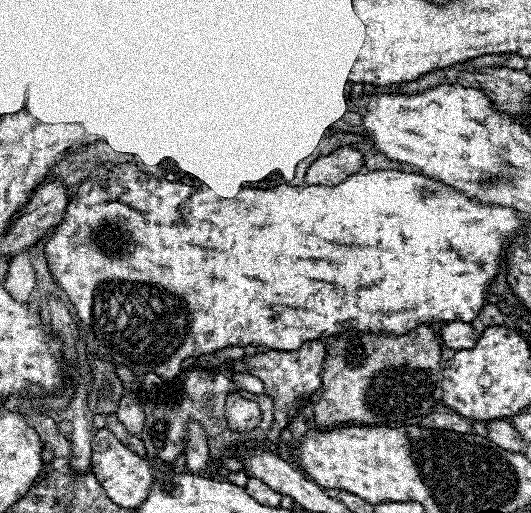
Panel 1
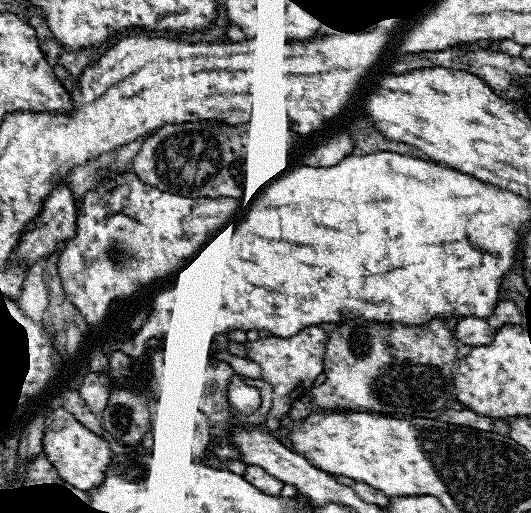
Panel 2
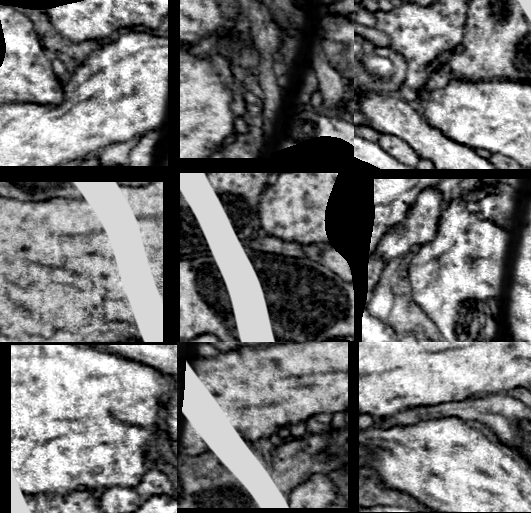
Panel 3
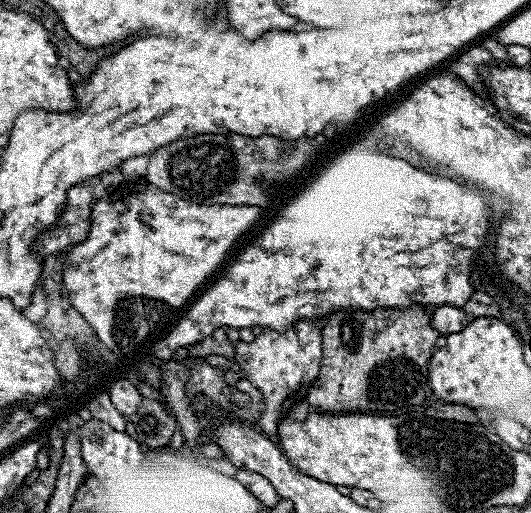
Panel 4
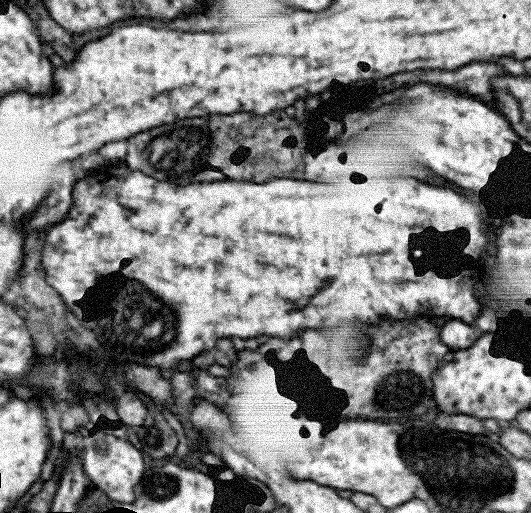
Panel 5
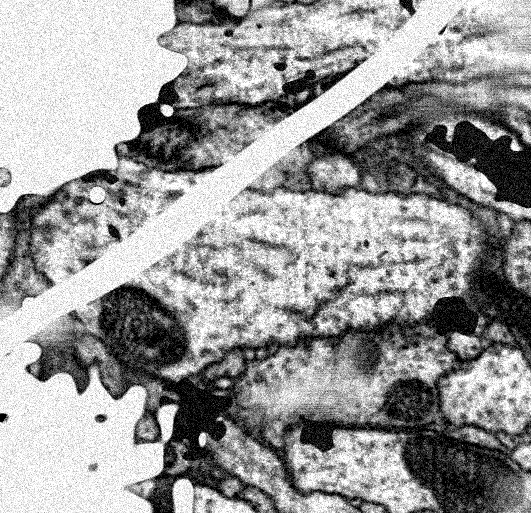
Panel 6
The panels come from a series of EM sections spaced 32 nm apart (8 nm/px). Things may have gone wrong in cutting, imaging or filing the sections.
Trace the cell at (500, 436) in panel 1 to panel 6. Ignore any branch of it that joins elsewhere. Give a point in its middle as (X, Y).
(530, 458)

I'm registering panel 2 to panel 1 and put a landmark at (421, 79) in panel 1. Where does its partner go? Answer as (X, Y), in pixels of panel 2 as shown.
(411, 60)

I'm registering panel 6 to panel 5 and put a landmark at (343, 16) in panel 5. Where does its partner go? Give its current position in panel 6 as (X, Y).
(335, 7)

